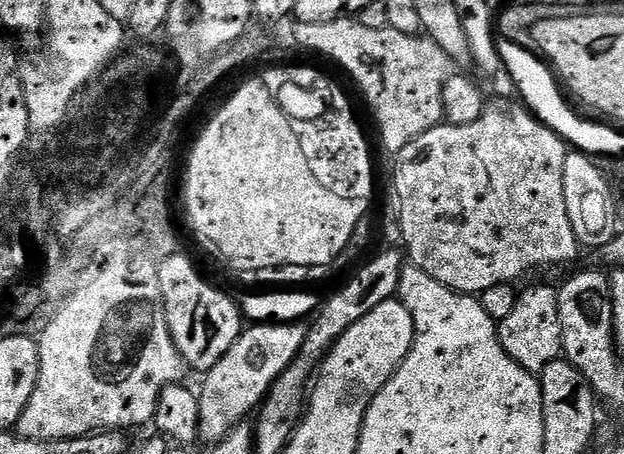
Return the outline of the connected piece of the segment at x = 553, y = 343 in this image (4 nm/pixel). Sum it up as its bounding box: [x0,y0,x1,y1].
[497,284,563,374]

